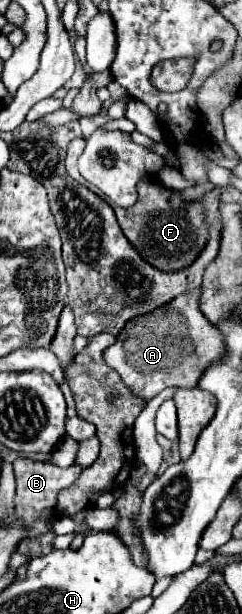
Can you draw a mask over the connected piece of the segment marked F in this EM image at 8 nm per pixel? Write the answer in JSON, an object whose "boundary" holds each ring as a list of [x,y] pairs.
{"boundary":[[[150,174],[138,182],[138,202],[134,206],[112,206],[112,210],[128,242],[138,250],[138,254],[142,254],[142,258],[146,258],[146,262],[152,262],[152,266],[162,272],[178,272],[184,270],[184,266],[190,266],[190,262],[194,262],[194,258],[198,258],[206,248],[210,238],[200,198],[186,200],[180,192],[162,186],[156,176]]]}

